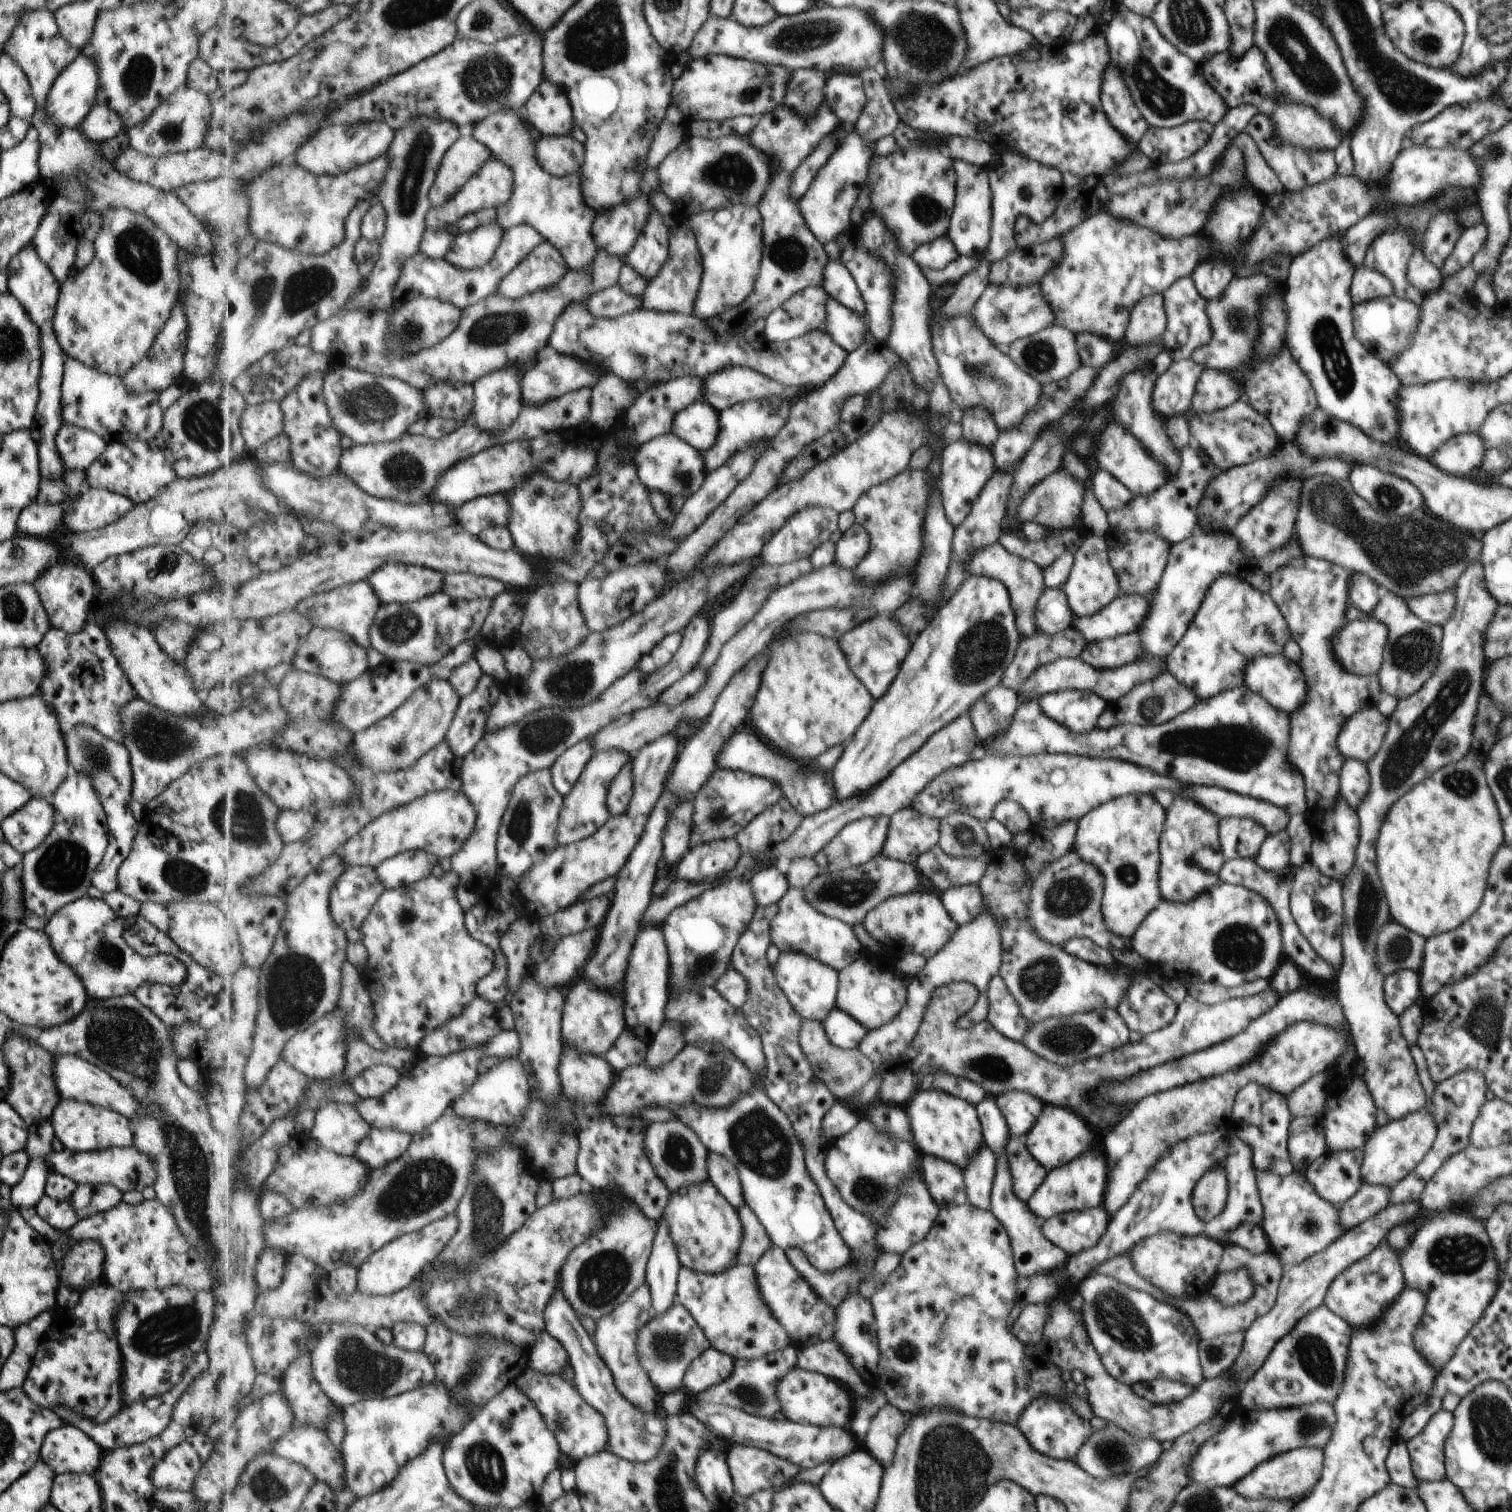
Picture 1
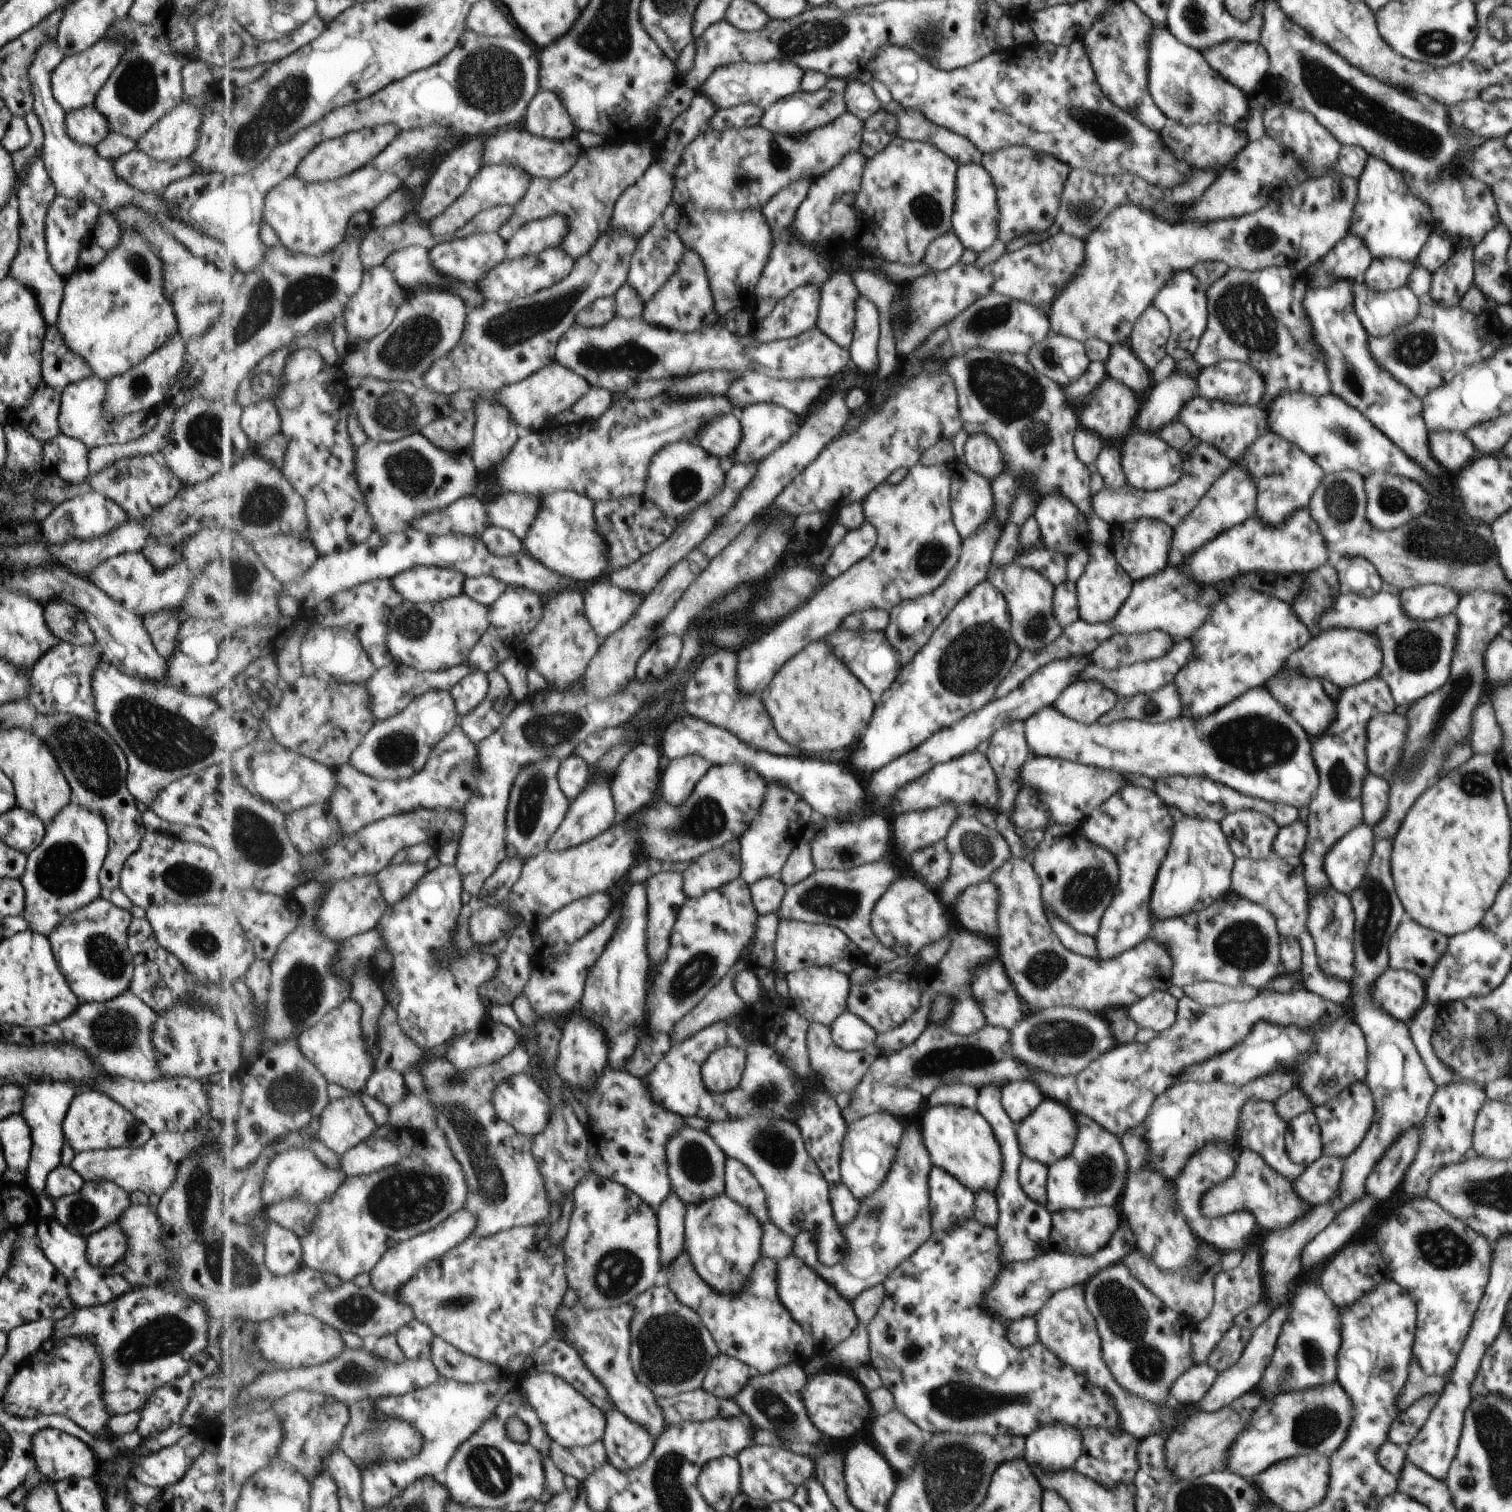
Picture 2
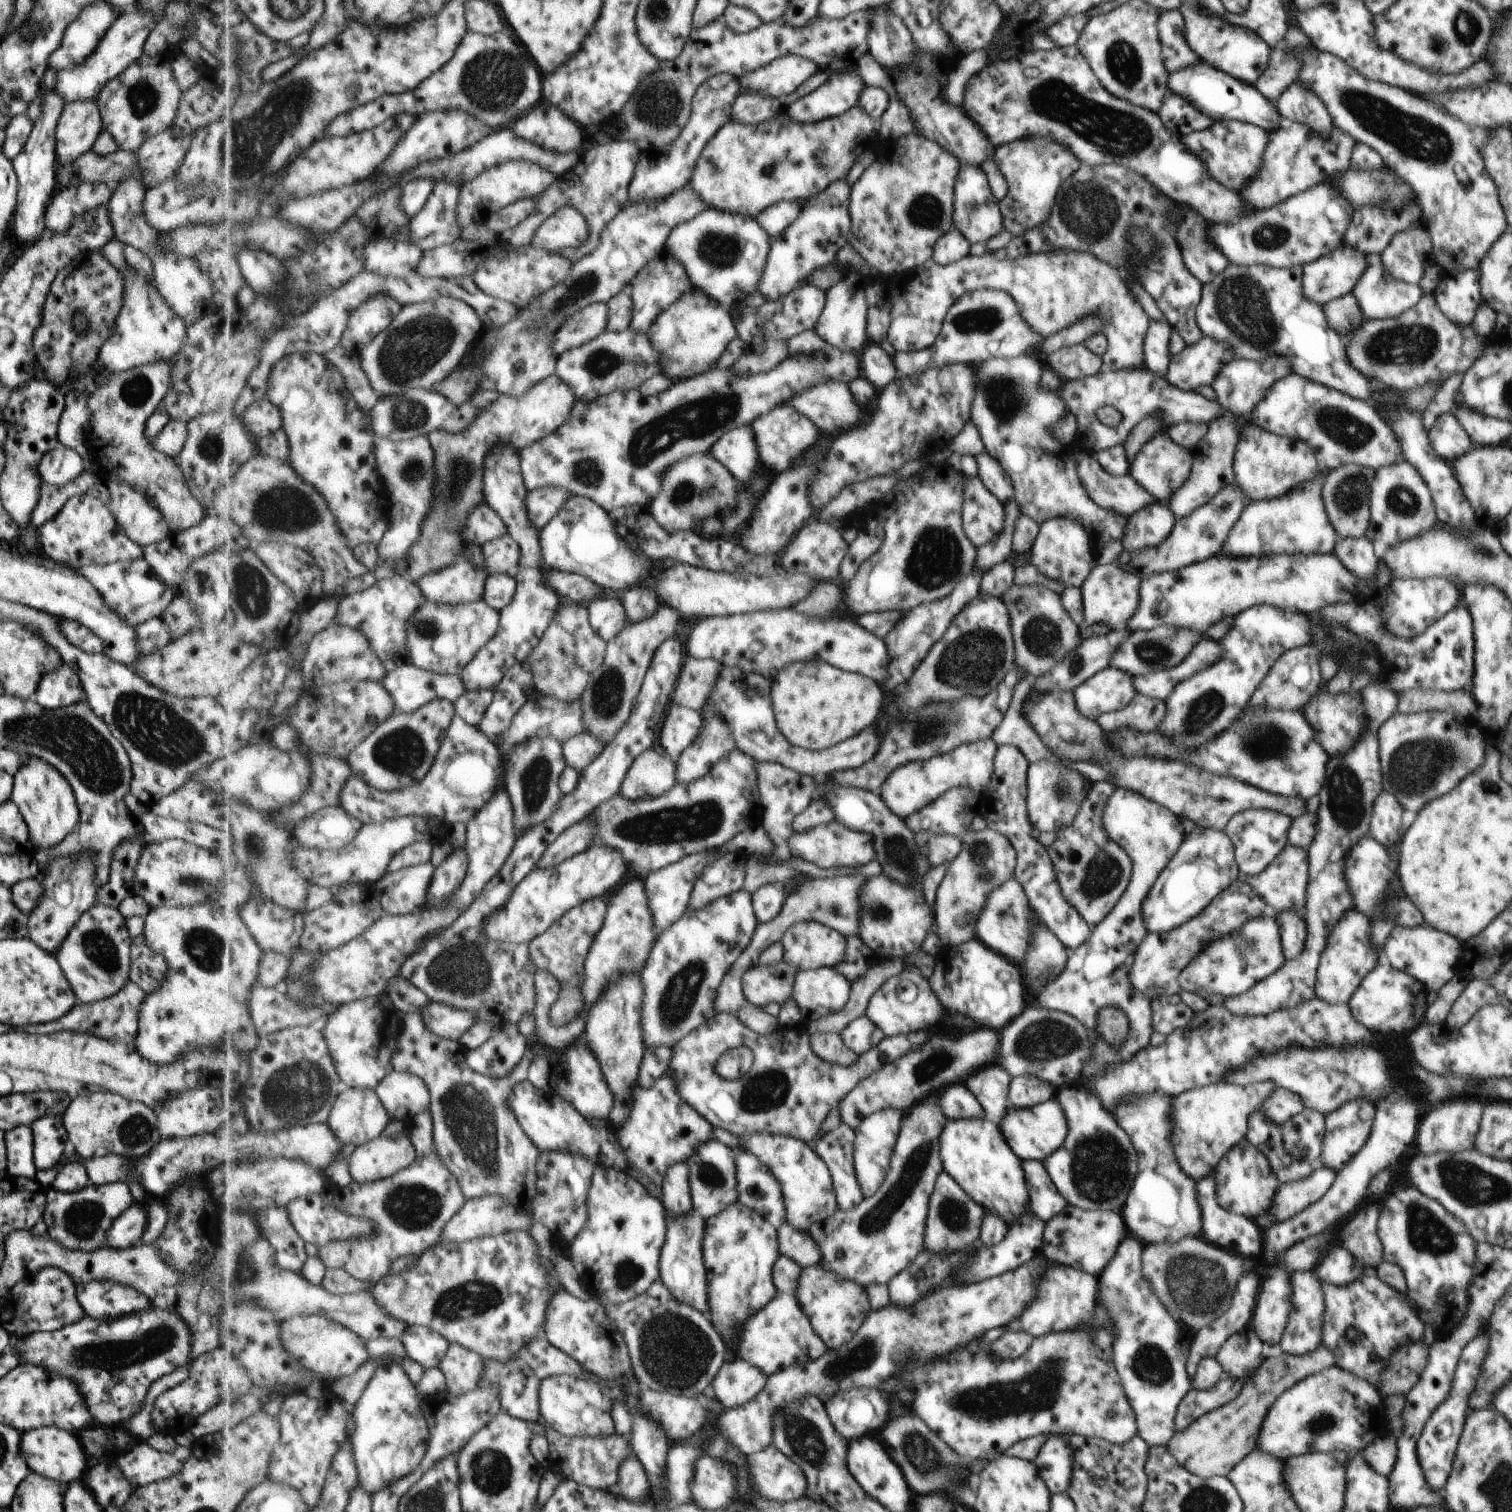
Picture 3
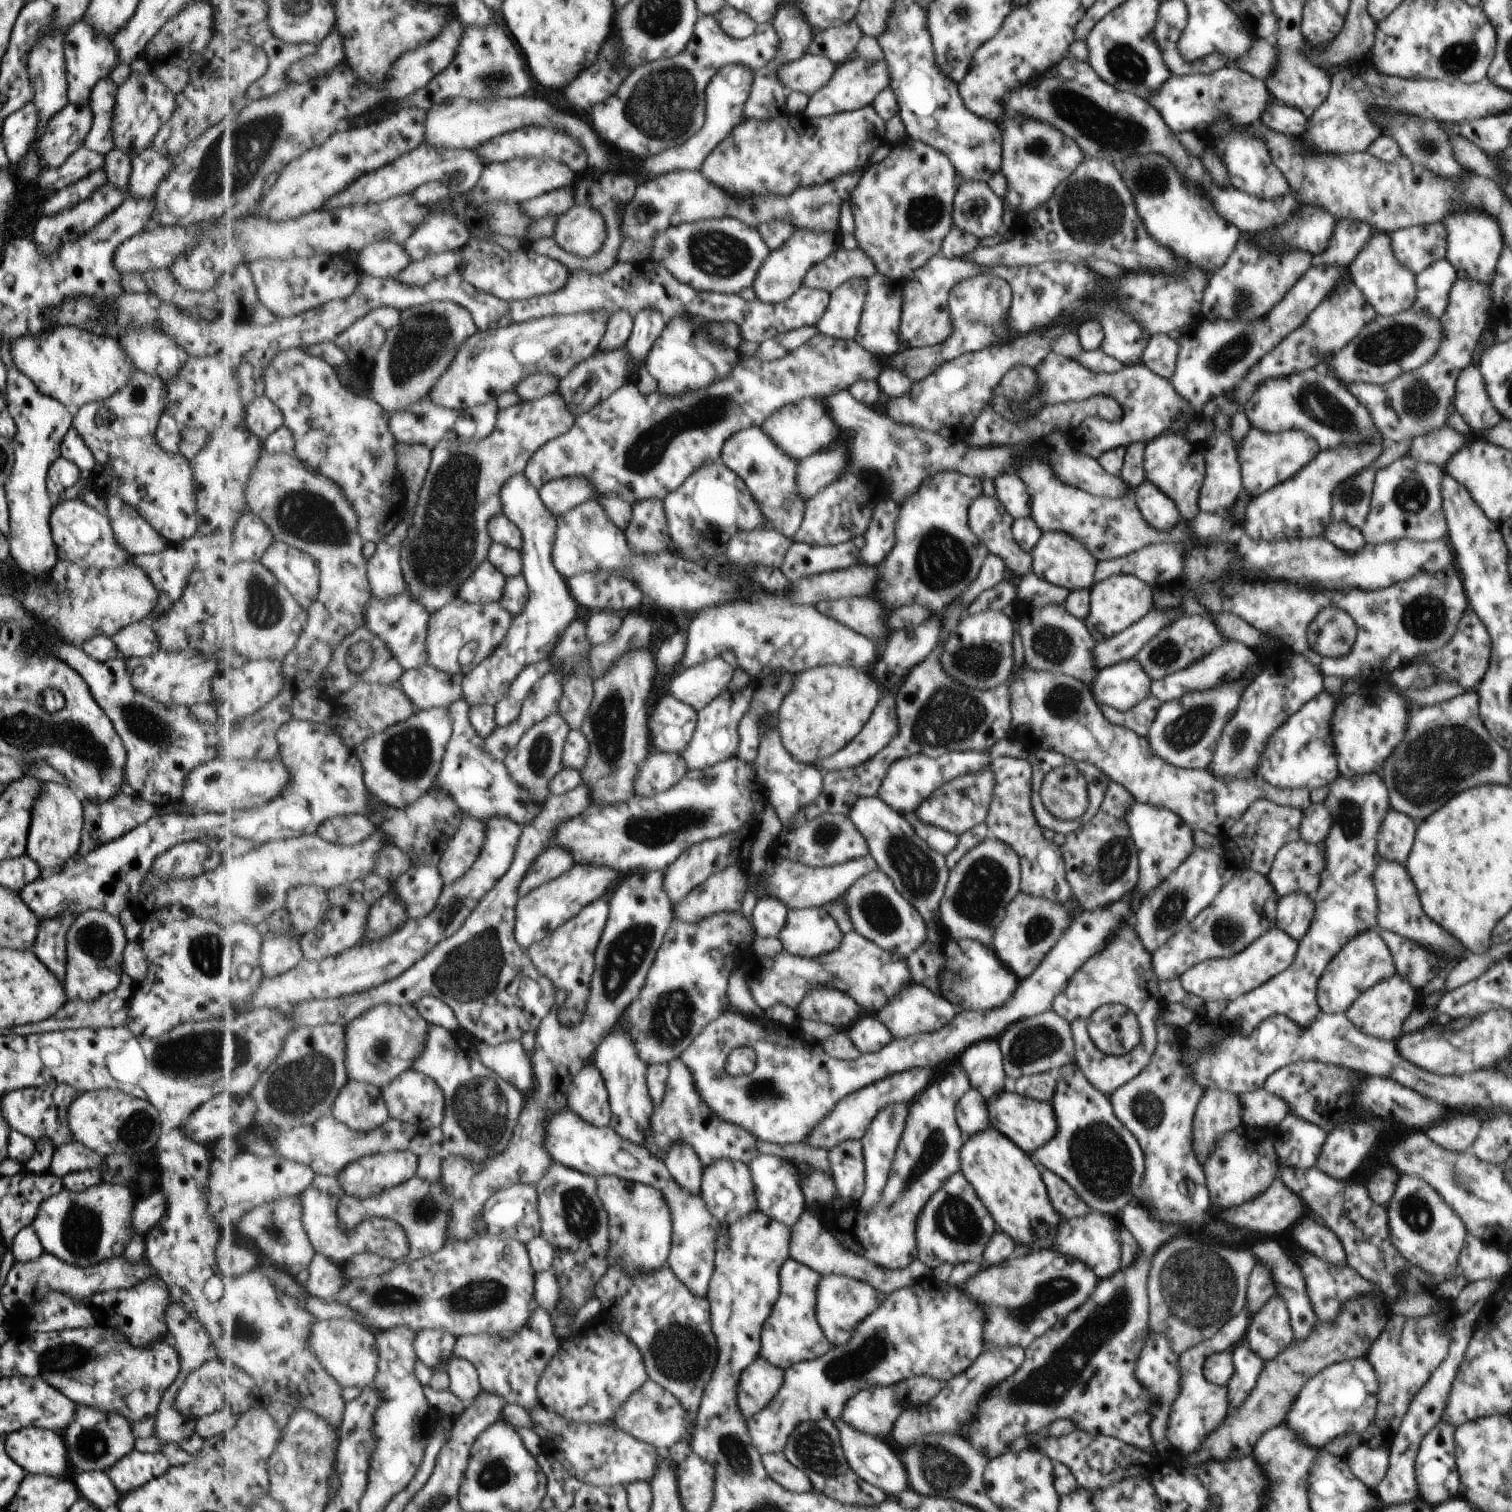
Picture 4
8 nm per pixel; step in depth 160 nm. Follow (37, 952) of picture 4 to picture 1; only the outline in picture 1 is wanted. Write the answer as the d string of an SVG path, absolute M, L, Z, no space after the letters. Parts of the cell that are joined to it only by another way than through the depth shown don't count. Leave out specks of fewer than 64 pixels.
M70 768L49 801L54 810L53 826L42 843L22 854L19 866L22 906L27 914L31 913L43 921L49 920L62 906L87 894L92 872L97 868L108 843L106 816L86 775Z

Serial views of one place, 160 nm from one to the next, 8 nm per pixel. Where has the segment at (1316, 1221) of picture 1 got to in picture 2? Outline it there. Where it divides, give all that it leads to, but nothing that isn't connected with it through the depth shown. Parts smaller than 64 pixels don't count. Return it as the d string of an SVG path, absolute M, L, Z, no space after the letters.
M1240 1148L1233 1174L1213 1185L1201 1200L1202 1213L1207 1217L1215 1218L1240 1210L1249 1211L1262 1231L1287 1228L1299 1217L1309 1213L1309 1208L1309 1204L1295 1192L1292 1182L1275 1171L1262 1155L1243 1148Z

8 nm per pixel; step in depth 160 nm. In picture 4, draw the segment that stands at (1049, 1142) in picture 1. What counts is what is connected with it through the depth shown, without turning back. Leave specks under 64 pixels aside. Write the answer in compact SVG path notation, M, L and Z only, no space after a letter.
M1007 1085L997 1093L988 1104L989 1126L1006 1135L1022 1151L1031 1154L1035 1149L1053 1138L1057 1125L1050 1103L1021 1096Z

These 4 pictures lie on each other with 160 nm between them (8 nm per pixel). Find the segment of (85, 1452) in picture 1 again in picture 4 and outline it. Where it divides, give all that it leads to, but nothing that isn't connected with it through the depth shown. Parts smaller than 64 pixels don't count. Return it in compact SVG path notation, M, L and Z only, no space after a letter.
M27 1427L4 1435L3 1441L7 1456L17 1466L20 1466L25 1474L50 1477L68 1476L69 1464L66 1459L66 1446L60 1433L37 1427Z

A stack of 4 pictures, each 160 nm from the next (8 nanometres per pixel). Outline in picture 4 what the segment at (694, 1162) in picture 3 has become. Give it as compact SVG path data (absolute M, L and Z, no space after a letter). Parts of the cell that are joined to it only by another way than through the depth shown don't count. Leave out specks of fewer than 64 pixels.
M719 1159L711 1166L705 1167L700 1192L715 1218L725 1225L760 1211L751 1167L743 1161Z

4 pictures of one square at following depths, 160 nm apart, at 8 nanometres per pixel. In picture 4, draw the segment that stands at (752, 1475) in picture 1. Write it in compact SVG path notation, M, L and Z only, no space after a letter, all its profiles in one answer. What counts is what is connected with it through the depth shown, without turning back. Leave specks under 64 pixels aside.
M784 1452L765 1453L762 1455L762 1461L770 1477L787 1490L796 1493L808 1493L814 1490L810 1475L795 1466Z

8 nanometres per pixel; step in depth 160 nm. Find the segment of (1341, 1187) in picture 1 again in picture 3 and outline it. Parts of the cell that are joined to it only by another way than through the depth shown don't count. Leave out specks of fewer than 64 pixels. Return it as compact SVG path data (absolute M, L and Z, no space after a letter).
M1314 1165L1313 1169L1314 1173L1302 1181L1278 1184L1270 1213L1253 1219L1261 1230L1302 1213L1307 1206L1314 1205L1327 1194L1336 1181L1336 1172L1322 1165Z

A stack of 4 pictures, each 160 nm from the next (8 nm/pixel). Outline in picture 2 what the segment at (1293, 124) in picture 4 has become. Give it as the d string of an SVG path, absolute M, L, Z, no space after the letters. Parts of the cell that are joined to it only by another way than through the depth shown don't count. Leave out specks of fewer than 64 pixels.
M1164 27L1152 29L1148 45L1148 91L1168 123L1189 126L1195 123L1206 125L1218 122L1222 125L1234 126L1242 119L1248 118L1248 114L1251 112L1249 95L1246 95L1239 87L1233 86L1233 84L1227 82L1227 79L1218 75L1207 64L1199 51L1181 44Z

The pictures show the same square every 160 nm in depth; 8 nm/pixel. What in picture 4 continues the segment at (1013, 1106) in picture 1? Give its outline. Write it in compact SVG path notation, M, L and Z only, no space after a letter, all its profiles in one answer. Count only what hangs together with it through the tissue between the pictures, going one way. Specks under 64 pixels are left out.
M1037 1073L1029 1076L1019 1076L1014 1082L1008 1083L1011 1090L1021 1096L1038 1101L1050 1102L1057 1088L1057 1079L1054 1073Z

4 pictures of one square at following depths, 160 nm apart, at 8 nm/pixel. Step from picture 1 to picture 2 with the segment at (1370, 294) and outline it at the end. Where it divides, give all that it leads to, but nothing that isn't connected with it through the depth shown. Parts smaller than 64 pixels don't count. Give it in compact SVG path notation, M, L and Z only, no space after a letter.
M1397 257L1370 258L1363 282L1374 291L1390 291L1405 286L1415 259L1402 261Z

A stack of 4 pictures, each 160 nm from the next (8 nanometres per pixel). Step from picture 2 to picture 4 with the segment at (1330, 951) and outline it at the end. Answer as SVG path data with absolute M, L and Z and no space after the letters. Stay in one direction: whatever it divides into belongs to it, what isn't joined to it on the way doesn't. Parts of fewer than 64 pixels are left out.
M1378 929L1359 933L1339 949L1329 967L1323 972L1317 988L1318 1006L1323 1013L1343 1013L1367 989L1377 985L1379 981L1385 981L1395 972L1390 949L1379 936Z

